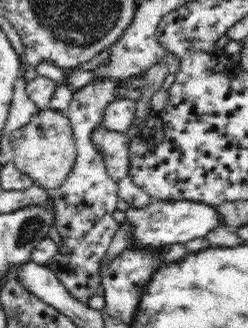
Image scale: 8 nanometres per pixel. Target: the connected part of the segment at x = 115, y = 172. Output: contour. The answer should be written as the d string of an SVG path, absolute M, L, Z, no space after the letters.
M97 124L90 131L90 142L101 154L107 173L116 181L129 171L129 141L125 132L109 130L105 124Z

